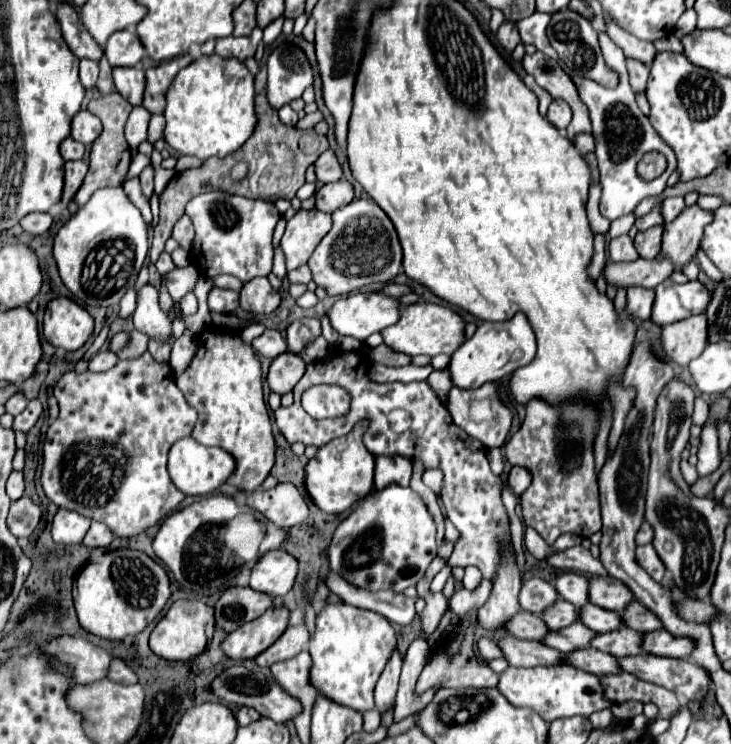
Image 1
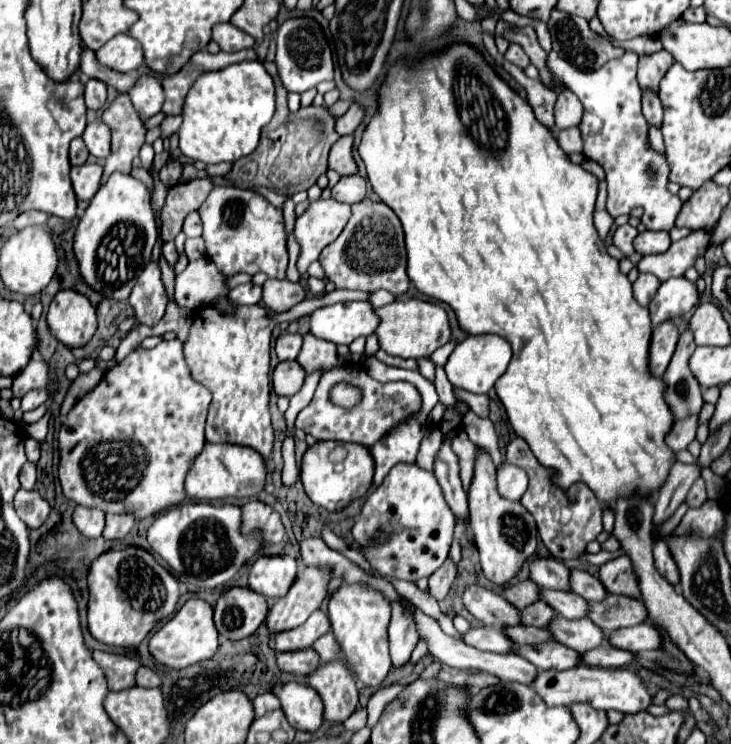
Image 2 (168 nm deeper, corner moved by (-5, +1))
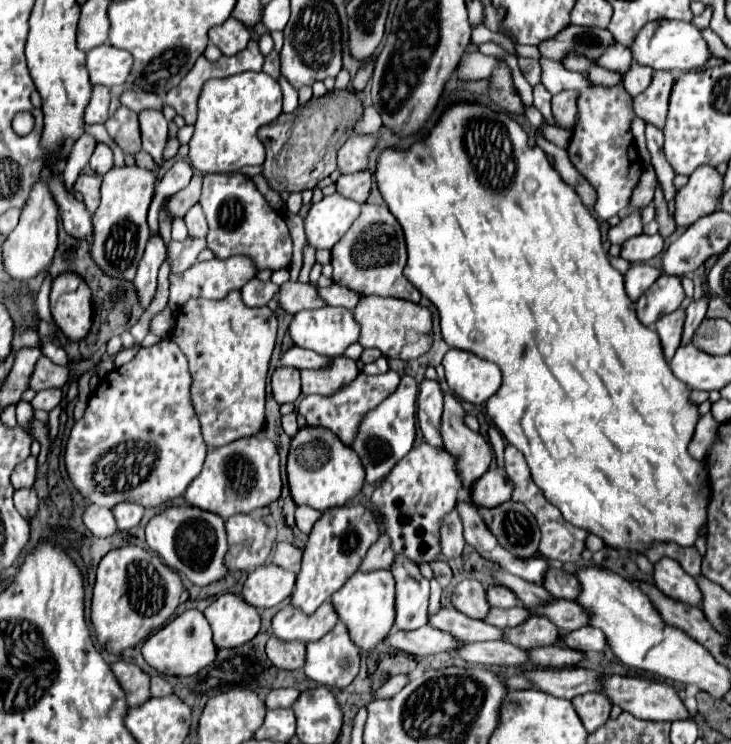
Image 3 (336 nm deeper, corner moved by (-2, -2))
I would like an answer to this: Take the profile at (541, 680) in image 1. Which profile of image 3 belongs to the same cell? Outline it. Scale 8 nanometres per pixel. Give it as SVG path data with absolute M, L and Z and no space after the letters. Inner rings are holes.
M605 676L603 678L603 692L611 698L613 704L621 706L625 712L643 718L643 720L689 720L691 714L685 708L683 700L675 692L675 688L663 684L663 682L653 682L647 678L633 678L633 676Z

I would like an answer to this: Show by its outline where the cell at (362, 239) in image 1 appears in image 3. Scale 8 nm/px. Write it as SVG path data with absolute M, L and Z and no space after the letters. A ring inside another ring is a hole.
M363 204L359 218L331 250L333 282L347 286L361 296L377 294L377 296L393 296L393 298L419 302L421 292L403 276L405 262L407 262L407 250L405 250L403 230L385 204L381 206Z

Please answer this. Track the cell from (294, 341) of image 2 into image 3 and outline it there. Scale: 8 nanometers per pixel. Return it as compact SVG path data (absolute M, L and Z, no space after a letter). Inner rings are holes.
M291 348L283 354L281 358L281 366L293 366L297 370L321 370L321 368L327 368L331 366L333 358L327 358L327 356L321 356L321 354L315 354L315 352L309 352L309 350L303 350L303 348Z

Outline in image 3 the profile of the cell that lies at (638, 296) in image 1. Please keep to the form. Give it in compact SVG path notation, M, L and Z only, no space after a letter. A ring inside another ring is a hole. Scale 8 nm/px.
M631 264L631 268L625 274L627 296L635 302L659 276L661 272L649 264Z

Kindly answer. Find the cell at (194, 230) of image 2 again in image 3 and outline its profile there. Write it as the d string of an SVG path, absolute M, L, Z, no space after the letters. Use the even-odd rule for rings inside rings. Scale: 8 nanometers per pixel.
M195 204L187 214L185 214L185 222L189 228L189 236L191 238L205 238L207 232L207 220L205 214L201 212L201 206Z

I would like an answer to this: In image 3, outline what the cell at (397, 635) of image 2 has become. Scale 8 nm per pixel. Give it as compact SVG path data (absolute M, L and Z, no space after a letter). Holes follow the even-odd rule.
M395 556L391 572L397 580L397 630L417 630L427 624L429 580L421 574L419 566L405 556Z

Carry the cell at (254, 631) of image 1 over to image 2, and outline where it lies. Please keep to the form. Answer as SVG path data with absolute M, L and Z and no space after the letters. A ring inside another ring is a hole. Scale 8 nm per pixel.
M306 567L292 589L276 601L264 621L270 635L300 627L322 603L328 585L328 569Z

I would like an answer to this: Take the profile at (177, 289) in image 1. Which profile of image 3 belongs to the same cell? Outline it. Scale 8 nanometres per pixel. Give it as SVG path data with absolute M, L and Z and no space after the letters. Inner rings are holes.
M233 256L229 260L213 258L211 262L193 264L189 270L185 270L181 274L169 274L169 284L171 286L169 286L169 304L167 306L173 312L177 312L185 304L185 300L189 300L189 298L203 296L203 298L209 298L209 300L221 300L231 290L241 290L255 276L257 276L257 266L247 256Z

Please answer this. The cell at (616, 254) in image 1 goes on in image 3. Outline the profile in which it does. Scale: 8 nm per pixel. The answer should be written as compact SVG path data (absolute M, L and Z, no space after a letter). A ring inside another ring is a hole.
M635 210L631 212L627 218L623 218L617 226L613 226L609 230L609 242L611 244L623 244L625 240L637 236L637 234L643 234L643 222L641 222L641 212L643 210Z

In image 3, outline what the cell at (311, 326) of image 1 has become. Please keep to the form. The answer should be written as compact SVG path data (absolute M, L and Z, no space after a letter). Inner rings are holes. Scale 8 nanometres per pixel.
M337 356L331 368L325 370L303 370L301 384L303 394L319 394L319 396L333 396L333 392L341 390L345 384L351 384L359 374L357 362L345 356Z

